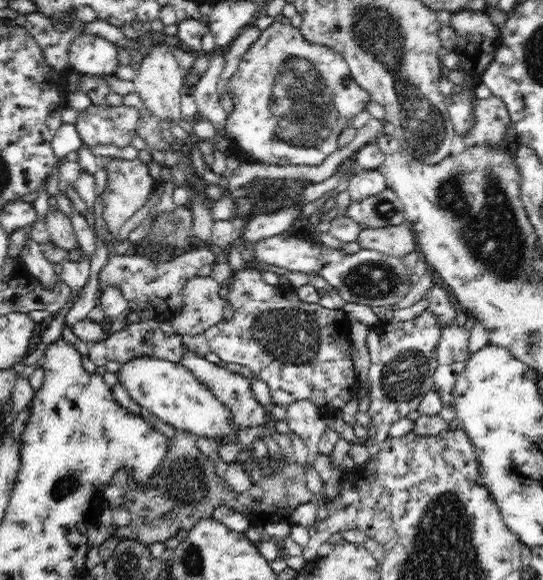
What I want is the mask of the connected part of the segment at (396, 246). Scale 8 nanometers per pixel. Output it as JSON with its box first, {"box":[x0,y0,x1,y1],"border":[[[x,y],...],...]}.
{"box":[355,224,415,258],"border":[[[409,224],[383,228],[367,228],[359,232],[355,241],[361,248],[377,250],[403,258],[415,250],[415,235]]]}

